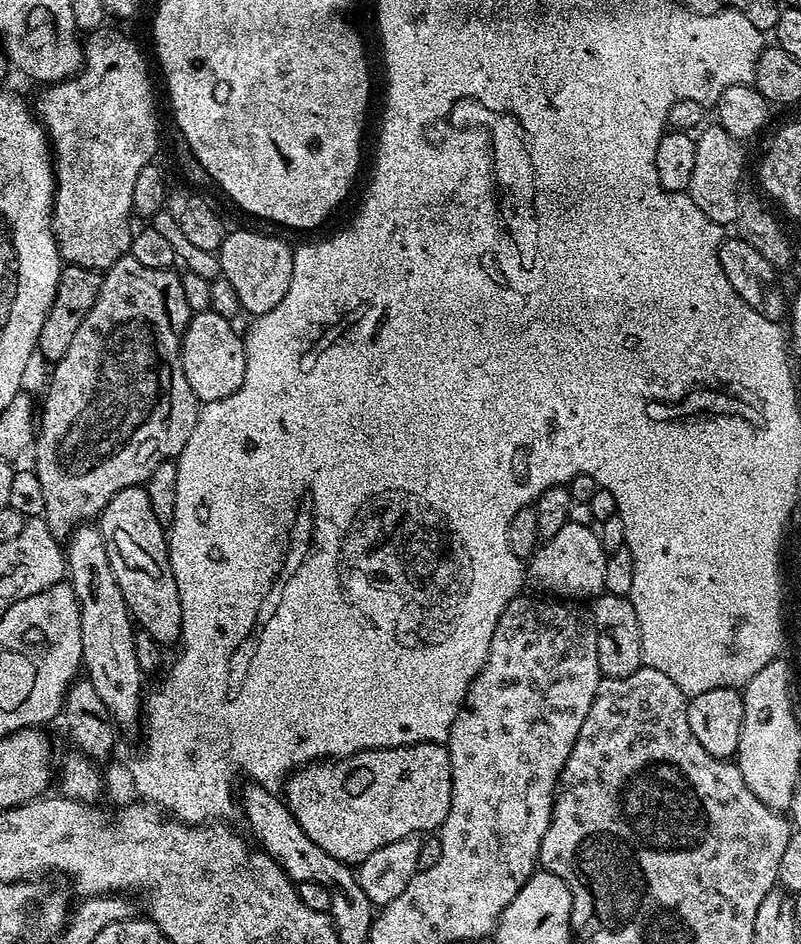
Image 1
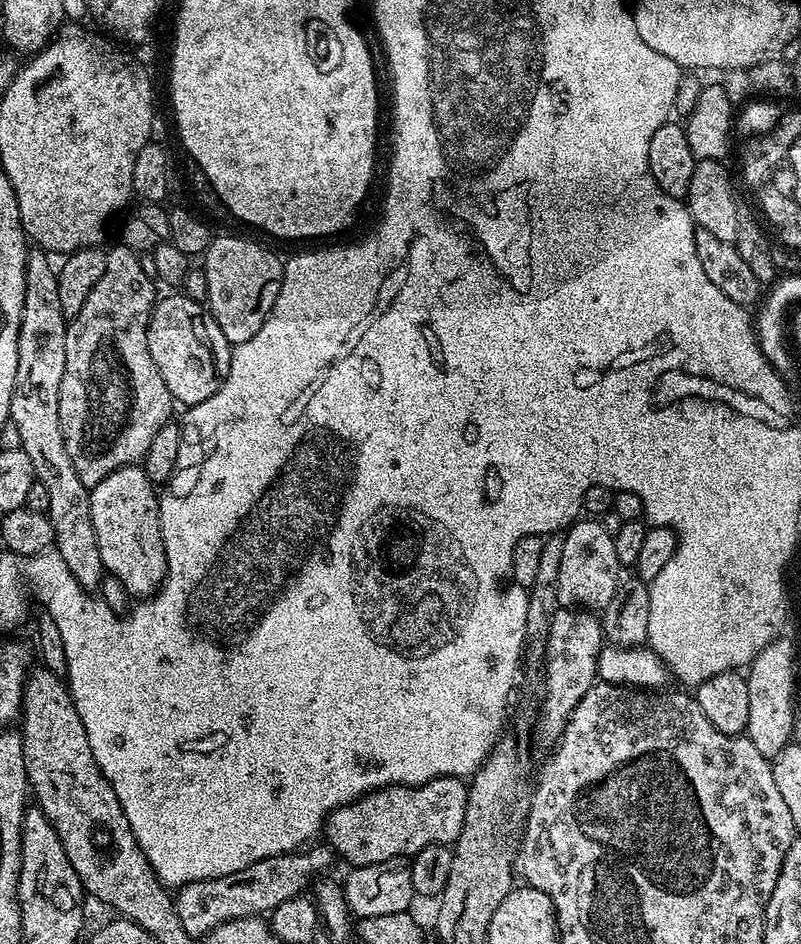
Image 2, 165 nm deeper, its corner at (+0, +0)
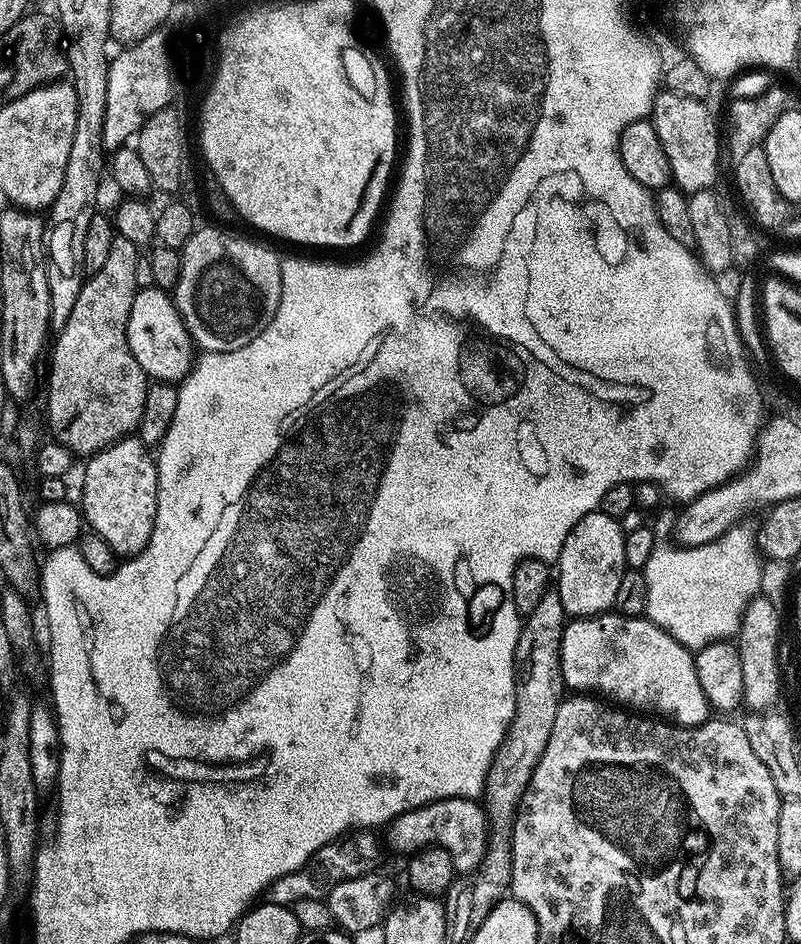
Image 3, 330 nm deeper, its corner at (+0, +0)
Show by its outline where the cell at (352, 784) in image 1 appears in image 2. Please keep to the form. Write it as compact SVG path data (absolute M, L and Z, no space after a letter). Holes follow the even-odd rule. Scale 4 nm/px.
M439 776L425 784L390 784L386 788L378 788L375 792L367 793L359 796L352 804L344 804L341 808L336 808L327 818L326 836L328 832L327 843L334 849L335 855L340 856L344 860L349 860L349 865L361 868L362 866L370 866L378 862L386 862L387 860L399 860L401 858L411 858L416 855L418 850L422 850L422 846L430 846L431 844L447 844L451 845L457 838L458 834L462 834L462 822L466 822L466 802L468 801L468 784L459 776Z

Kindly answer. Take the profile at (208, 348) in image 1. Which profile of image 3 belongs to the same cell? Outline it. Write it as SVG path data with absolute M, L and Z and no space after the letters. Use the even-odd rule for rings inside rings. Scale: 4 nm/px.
M155 286L141 287L134 298L134 306L130 306L130 318L128 319L128 345L138 358L138 366L148 377L156 382L180 382L192 371L194 367L194 345L192 336L188 332L188 327L184 325L184 320L180 312L176 309L175 299L165 289Z

